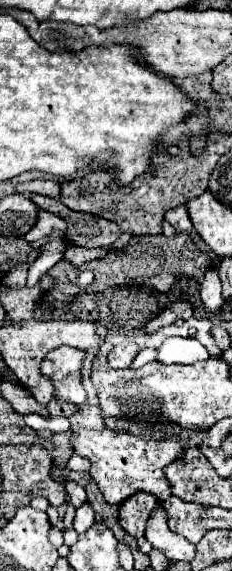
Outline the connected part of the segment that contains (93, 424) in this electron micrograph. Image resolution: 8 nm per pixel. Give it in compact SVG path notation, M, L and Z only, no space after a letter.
M83 405L71 417L71 447L75 455L81 455L91 461L89 475L97 483L103 499L111 505L121 505L131 495L143 491L155 495L157 501L165 501L171 495L169 481L163 473L167 463L181 459L181 441L167 439L167 441L145 441L143 437L135 437L129 433L115 433L109 431L101 419L99 405Z

